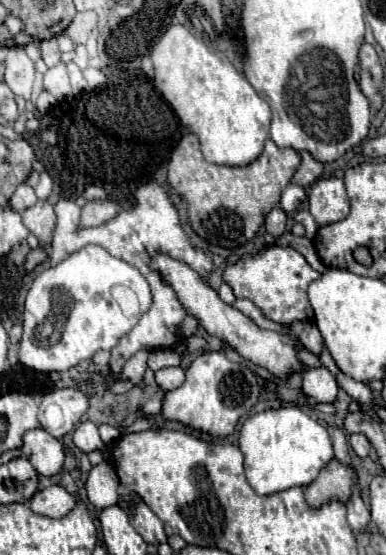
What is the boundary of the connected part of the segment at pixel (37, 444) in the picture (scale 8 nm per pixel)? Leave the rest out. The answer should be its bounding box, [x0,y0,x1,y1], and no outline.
[23,429,65,477]

